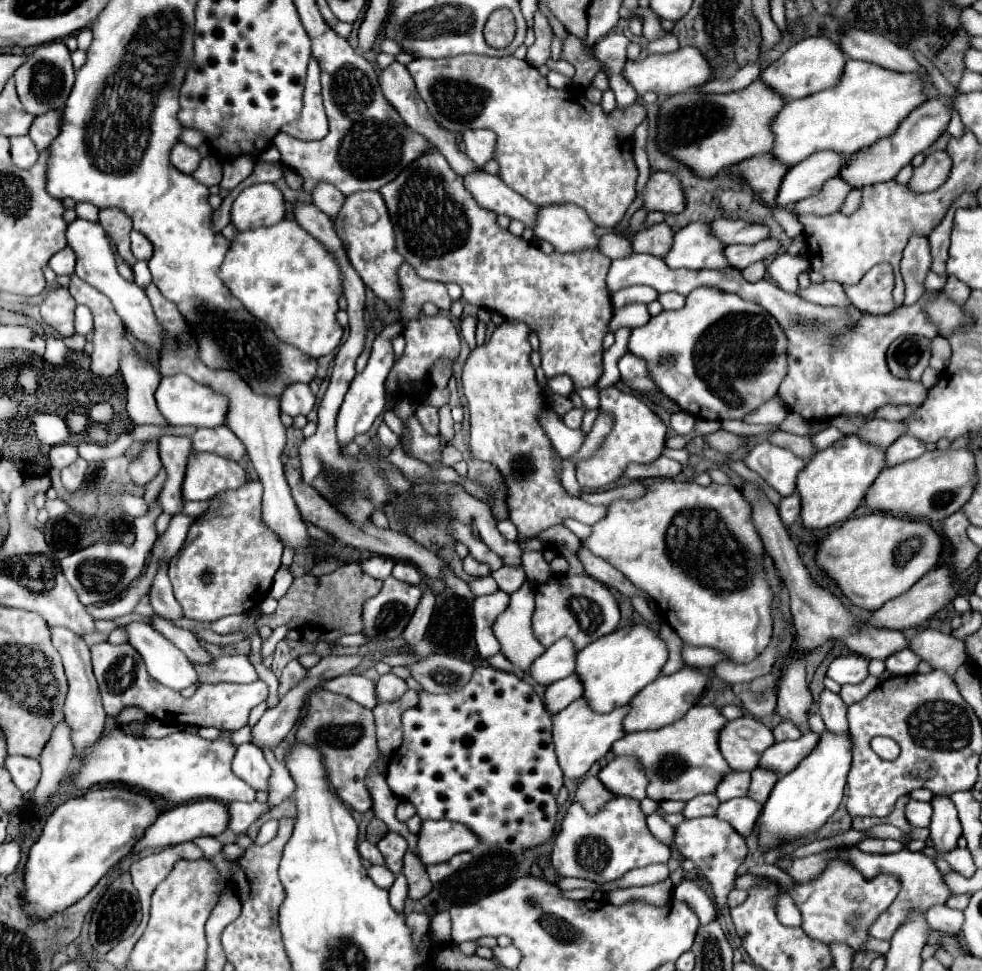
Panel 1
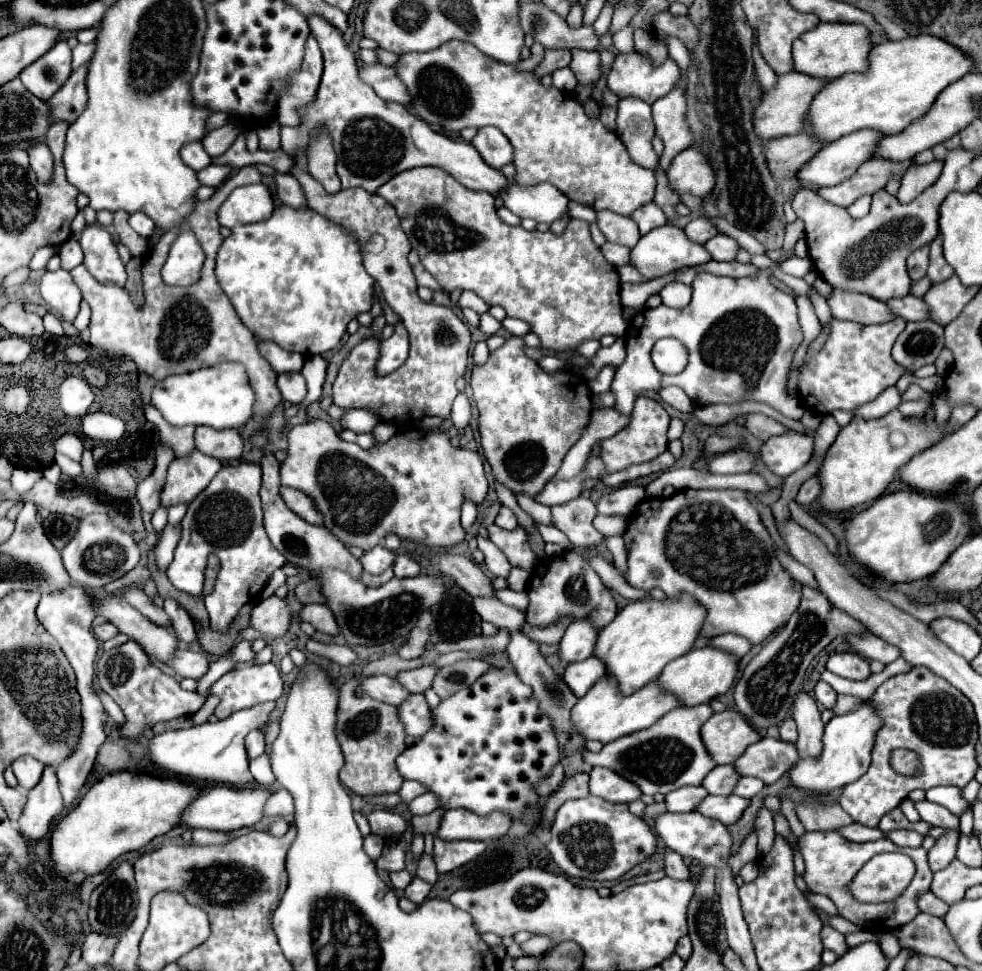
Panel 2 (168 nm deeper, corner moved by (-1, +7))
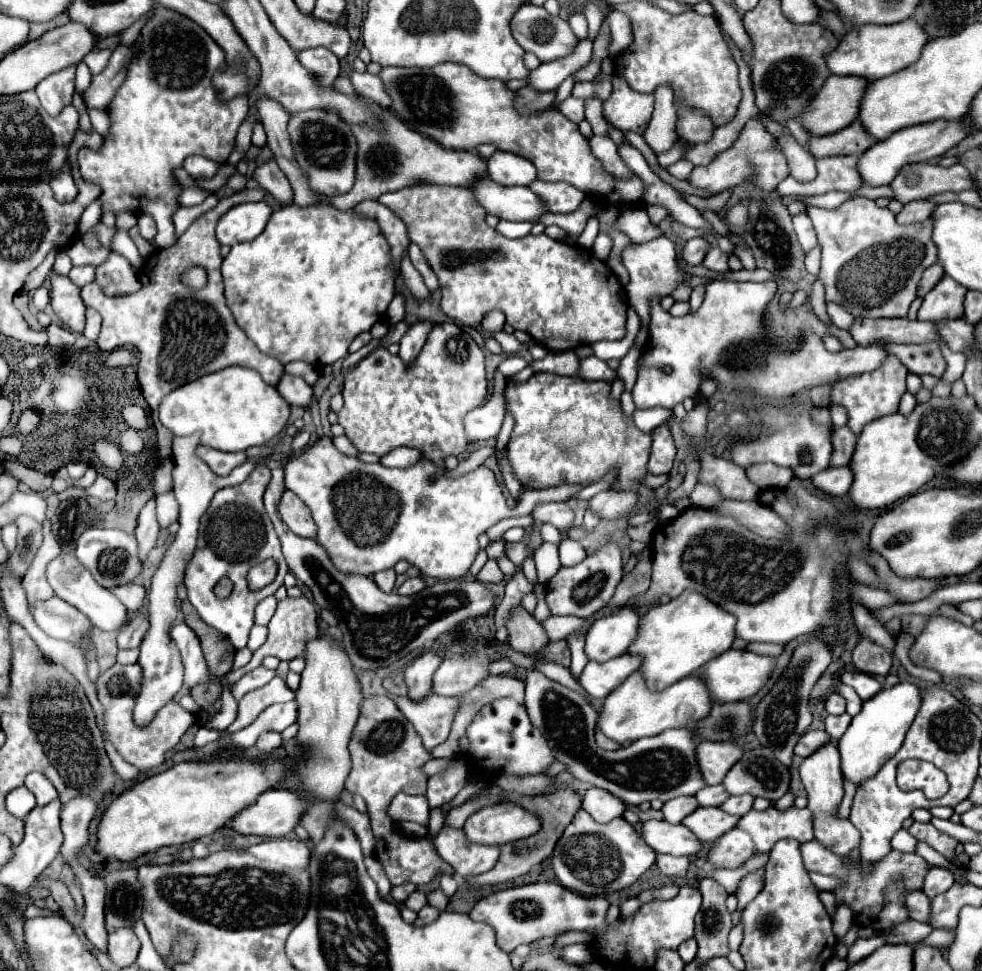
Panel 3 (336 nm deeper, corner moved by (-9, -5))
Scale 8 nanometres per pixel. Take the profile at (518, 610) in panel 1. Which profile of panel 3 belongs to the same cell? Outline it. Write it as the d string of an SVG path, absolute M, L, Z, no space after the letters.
M528 670L526 710L532 726L548 740L554 758L562 762L574 778L608 790L612 796L624 800L624 804L638 806L656 798L666 802L676 796L692 796L704 786L694 750L700 740L696 740L688 728L666 730L652 738L640 738L628 748L604 752L594 742L596 710L578 692L548 680L536 670Z

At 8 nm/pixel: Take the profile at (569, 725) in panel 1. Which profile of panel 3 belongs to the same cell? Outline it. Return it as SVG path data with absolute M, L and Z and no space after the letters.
M634 672L604 700L598 726L610 740L624 744L628 740L634 742L638 738L656 736L670 728L686 728L688 724L696 724L696 720L702 720L702 716L708 716L710 708L712 708L712 702L710 702L708 690L698 676L682 678L680 682L668 686L662 692L652 692L648 690L644 676L640 672Z

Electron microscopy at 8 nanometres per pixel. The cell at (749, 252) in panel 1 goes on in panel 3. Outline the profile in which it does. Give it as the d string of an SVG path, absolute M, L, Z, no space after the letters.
M712 246L704 260L702 260L702 266L706 266L708 270L718 270L718 272L724 272L728 270L728 254L724 254L718 246Z

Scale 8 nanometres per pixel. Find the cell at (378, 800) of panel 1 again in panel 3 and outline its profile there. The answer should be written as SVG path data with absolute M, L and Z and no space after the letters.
M434 890L434 892L428 894L428 904L434 906L434 908L438 908L440 912L444 912L446 904L448 904L448 898L442 894L442 890Z

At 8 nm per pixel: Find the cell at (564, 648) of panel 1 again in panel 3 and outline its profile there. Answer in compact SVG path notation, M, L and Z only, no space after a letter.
M626 604L606 618L592 624L586 634L586 654L594 662L606 662L610 658L626 654L634 642L640 626L640 614L636 606Z

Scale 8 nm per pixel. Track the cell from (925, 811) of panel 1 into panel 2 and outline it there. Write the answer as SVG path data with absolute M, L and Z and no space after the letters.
M928 800L916 802L914 806L916 806L920 818L922 818L924 822L928 822L930 826L959 830L959 818L954 816L946 808L938 806L938 804L932 804L932 802L928 802Z

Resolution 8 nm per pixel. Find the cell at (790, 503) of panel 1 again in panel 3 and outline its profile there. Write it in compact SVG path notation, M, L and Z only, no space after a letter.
M846 464L846 466L830 466L830 468L818 472L812 478L816 488L820 488L826 494L832 494L832 496L844 496L850 490L852 480L854 480L854 476L852 476L850 464Z

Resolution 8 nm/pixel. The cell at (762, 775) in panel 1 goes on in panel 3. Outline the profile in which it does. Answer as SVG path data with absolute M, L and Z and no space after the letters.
M744 794L744 796L730 796L728 800L724 800L724 804L720 804L720 808L728 814L734 814L734 816L744 816L748 810L752 810L752 802L754 798Z

